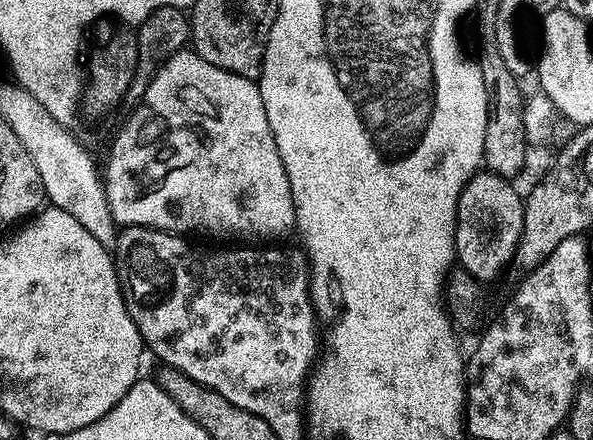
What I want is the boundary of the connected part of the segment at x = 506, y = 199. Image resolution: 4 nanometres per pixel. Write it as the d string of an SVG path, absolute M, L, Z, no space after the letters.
M479 170L464 186L458 199L456 222L454 223L454 250L461 267L467 268L480 282L494 280L505 264L514 259L518 239L522 233L524 214L523 197L513 188L505 176L498 176L489 170Z

